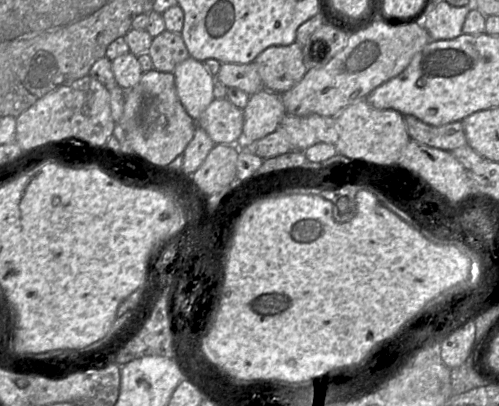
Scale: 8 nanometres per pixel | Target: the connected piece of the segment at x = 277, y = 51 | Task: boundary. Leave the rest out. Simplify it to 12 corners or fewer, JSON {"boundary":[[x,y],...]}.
{"boundary":[[297,42],[270,46],[254,63],[263,87],[292,89],[307,72]]}

